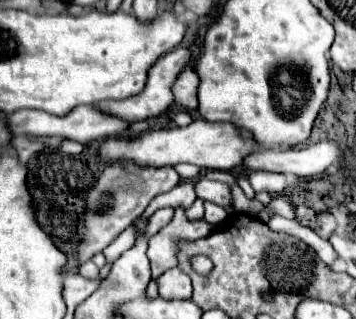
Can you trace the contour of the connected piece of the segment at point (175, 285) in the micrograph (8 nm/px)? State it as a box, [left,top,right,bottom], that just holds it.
[156,267,192,299]

